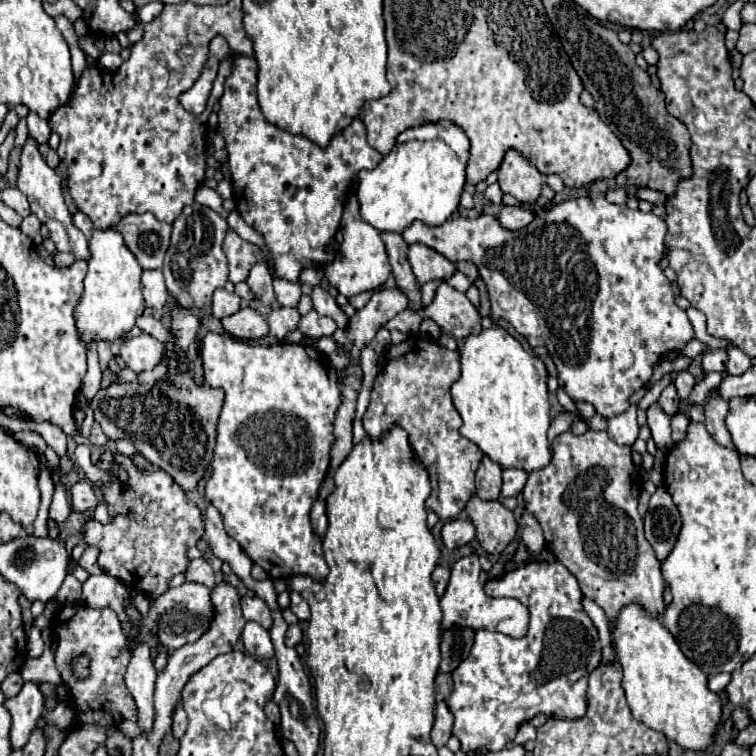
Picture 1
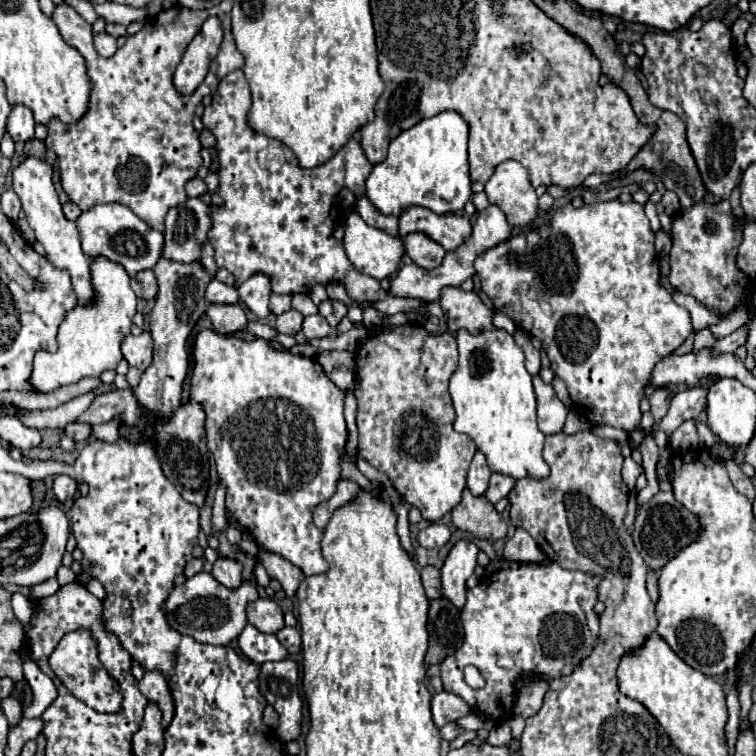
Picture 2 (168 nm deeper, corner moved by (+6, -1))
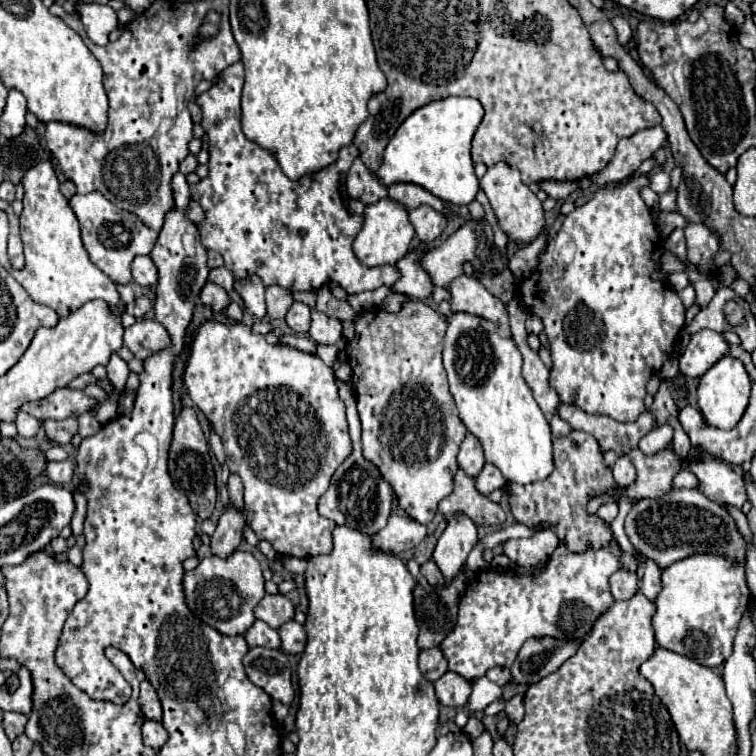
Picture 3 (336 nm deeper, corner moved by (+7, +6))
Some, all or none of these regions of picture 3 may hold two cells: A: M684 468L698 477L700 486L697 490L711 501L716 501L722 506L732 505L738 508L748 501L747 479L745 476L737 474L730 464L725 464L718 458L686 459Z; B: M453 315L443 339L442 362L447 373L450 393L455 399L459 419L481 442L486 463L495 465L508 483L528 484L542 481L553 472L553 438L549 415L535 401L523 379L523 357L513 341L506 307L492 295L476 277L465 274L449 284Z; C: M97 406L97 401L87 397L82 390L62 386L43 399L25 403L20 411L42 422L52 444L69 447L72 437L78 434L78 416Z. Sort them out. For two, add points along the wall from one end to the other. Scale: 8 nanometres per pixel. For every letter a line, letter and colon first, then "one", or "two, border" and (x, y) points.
A: one
B: two, border (453, 313), (463, 311), (476, 314), (489, 320), (503, 337), (511, 338)
C: two, border (77, 416), (72, 414), (65, 418), (45, 418), (41, 421)

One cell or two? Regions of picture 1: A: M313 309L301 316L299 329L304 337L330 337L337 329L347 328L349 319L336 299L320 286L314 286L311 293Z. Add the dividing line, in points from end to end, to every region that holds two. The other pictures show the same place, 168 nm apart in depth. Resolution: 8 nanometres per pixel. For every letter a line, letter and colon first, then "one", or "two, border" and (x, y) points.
A: two, border (313, 307), (320, 314), (329, 316), (337, 328)

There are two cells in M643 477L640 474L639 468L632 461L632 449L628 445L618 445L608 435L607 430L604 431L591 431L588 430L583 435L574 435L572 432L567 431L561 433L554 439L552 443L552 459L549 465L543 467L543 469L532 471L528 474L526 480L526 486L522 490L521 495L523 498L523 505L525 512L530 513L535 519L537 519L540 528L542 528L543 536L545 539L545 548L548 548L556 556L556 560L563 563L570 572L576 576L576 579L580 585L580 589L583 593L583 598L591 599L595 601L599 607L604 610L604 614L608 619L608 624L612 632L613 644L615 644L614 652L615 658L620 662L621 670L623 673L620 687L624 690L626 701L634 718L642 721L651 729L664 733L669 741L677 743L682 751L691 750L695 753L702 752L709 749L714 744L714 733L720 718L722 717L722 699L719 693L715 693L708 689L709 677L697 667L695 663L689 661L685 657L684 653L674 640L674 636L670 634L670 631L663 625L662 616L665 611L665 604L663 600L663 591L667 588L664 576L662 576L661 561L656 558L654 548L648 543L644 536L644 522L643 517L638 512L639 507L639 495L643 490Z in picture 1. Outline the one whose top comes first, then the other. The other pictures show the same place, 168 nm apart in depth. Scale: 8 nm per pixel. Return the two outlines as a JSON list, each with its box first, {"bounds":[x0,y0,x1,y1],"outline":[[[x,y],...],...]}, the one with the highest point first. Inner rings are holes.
[{"bounds":[521,430,667,630],"outline":[[[588,430],[583,435],[574,435],[572,432],[567,431],[561,433],[554,439],[552,443],[552,459],[549,465],[543,467],[543,469],[532,471],[528,474],[526,480],[526,486],[522,490],[521,495],[523,498],[523,505],[525,512],[530,513],[535,519],[537,519],[540,528],[542,528],[543,536],[545,539],[545,548],[548,548],[556,556],[556,560],[563,563],[570,572],[576,576],[576,579],[580,585],[580,589],[583,593],[583,598],[591,599],[595,601],[599,607],[604,610],[604,614],[608,619],[610,630],[615,629],[617,618],[620,611],[628,605],[640,605],[644,611],[652,617],[662,618],[665,611],[665,604],[663,600],[663,591],[667,588],[664,576],[662,576],[661,561],[656,558],[654,548],[648,543],[644,536],[644,522],[643,517],[638,512],[639,507],[639,495],[643,490],[643,477],[640,474],[639,468],[632,461],[632,449],[628,445],[618,445],[608,435],[607,430],[604,431],[591,431]]]},{"bounds":[611,605,722,753],"outline":[[[628,605],[620,611],[615,629],[611,632],[615,644],[615,658],[620,662],[623,673],[620,687],[624,690],[634,718],[651,729],[664,733],[669,741],[677,743],[682,751],[687,749],[697,753],[713,746],[714,733],[722,717],[722,699],[719,693],[708,689],[709,677],[685,657],[674,636],[664,627],[662,618],[648,615],[640,605]]]}]

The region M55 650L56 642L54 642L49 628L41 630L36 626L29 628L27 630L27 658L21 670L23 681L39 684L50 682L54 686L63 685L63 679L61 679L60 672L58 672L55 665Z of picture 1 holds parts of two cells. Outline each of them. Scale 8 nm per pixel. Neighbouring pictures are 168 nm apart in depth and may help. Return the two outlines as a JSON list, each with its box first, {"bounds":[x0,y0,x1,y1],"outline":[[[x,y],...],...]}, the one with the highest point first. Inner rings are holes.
[{"bounds":[27,626,44,658],"outline":[[[32,626],[27,630],[27,658],[37,658],[43,655],[44,640],[41,630],[36,626]]]},{"bounds":[21,628,63,686],"outline":[[[49,628],[41,629],[41,635],[45,644],[43,655],[37,658],[26,658],[21,670],[23,681],[39,684],[50,682],[54,686],[63,685],[63,679],[55,665],[56,642]]]}]

